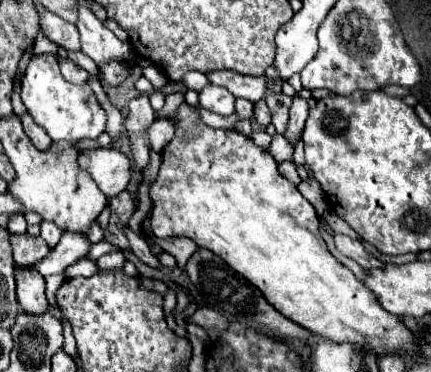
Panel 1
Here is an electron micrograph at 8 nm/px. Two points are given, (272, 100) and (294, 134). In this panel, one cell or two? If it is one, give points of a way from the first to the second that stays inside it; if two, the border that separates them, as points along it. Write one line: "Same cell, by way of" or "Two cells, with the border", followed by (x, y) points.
Two cells, with the border (286, 136), (286, 128), (289, 124), (289, 109), (292, 105), (292, 98)

